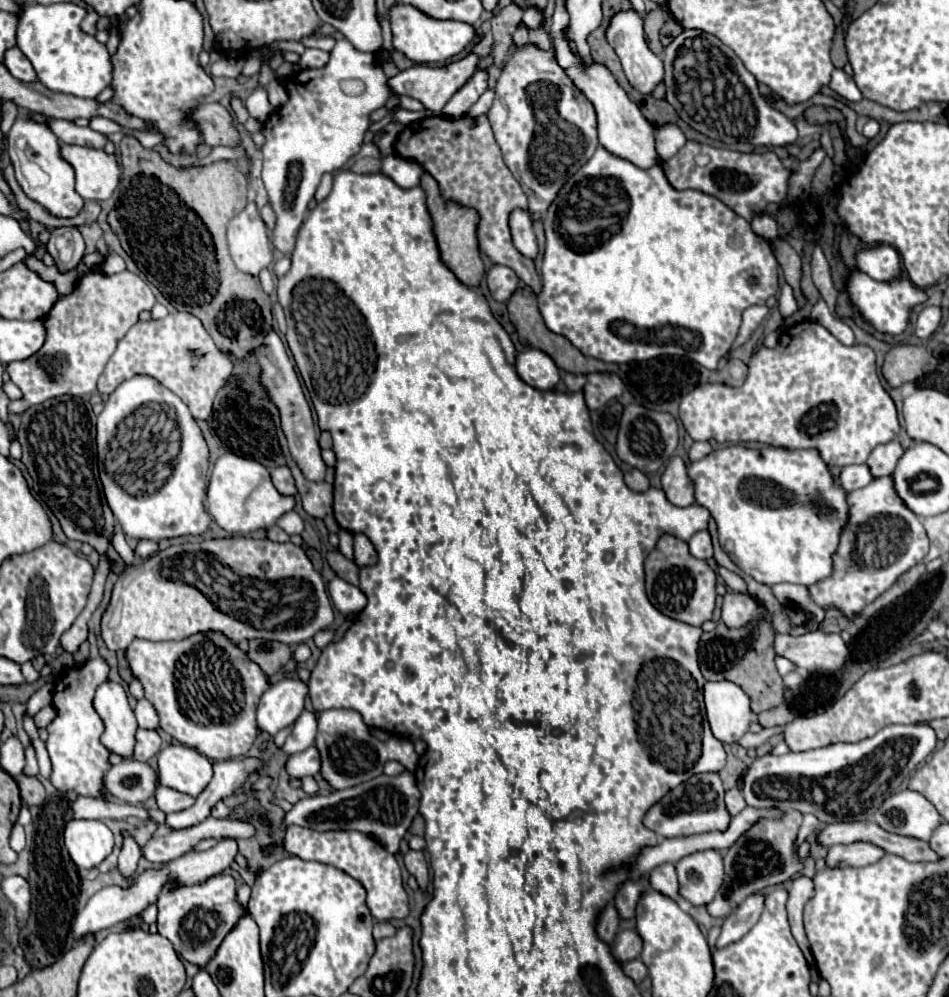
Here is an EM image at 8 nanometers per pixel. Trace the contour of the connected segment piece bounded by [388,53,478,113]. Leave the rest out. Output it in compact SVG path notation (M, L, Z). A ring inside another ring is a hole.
M468 53L466 57L462 57L458 61L452 61L452 63L446 63L446 65L440 65L440 67L416 65L416 67L404 69L404 71L396 73L394 77L390 77L388 87L398 95L408 95L408 97L418 99L426 109L430 109L434 113L440 113L444 109L444 105L448 103L448 99L472 77L472 73L476 69L476 63L478 63L478 57L474 53Z

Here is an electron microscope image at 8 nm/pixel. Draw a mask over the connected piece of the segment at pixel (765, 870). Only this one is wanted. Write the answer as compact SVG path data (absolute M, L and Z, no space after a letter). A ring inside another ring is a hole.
M788 811L782 819L760 819L752 829L748 829L724 857L724 885L716 893L716 899L708 905L708 913L712 917L728 917L744 897L754 891L762 891L764 887L786 881L788 877L800 873L798 857L792 855L792 841L802 825L802 813Z

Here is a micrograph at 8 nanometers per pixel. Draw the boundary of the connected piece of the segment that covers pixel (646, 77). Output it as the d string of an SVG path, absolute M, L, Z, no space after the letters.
M634 9L632 11L620 11L620 15L612 15L612 19L608 23L606 39L608 39L610 47L616 51L616 55L620 57L622 69L624 69L630 85L636 87L640 93L652 93L654 87L664 77L664 65L646 45L644 31L642 31L642 15Z

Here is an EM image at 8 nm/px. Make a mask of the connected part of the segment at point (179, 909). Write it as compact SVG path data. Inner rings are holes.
M214 875L202 885L170 891L168 883L158 897L158 933L168 937L180 957L204 967L216 953L220 941L236 925L242 907L236 903L236 881L230 875Z

